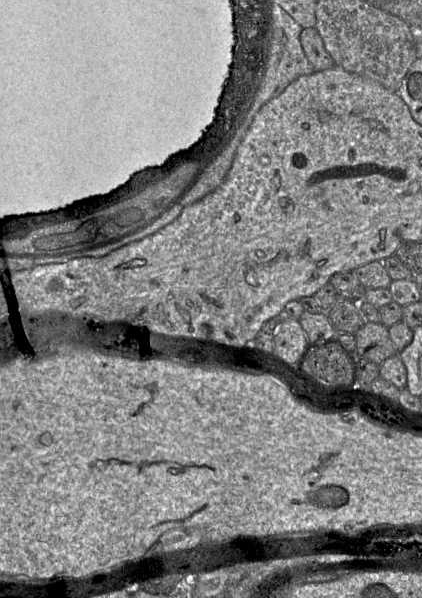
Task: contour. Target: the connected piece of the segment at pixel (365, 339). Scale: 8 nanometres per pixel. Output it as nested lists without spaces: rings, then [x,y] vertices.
[[[364,322],[354,335],[356,353],[361,359],[369,360],[379,366],[385,359],[396,354],[388,327],[382,323]]]

